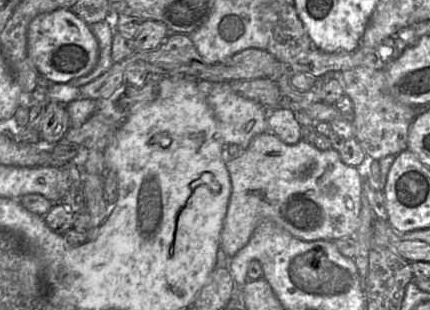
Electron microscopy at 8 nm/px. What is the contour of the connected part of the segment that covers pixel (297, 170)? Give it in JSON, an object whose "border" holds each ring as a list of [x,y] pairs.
{"border":[[[270,131],[256,135],[242,155],[225,163],[231,180],[231,196],[221,232],[220,248],[229,256],[245,247],[257,225],[269,220],[299,239],[305,241],[334,241],[354,236],[361,219],[362,178],[357,167],[346,165],[334,149],[319,150],[313,144],[300,140],[289,145]]]}

